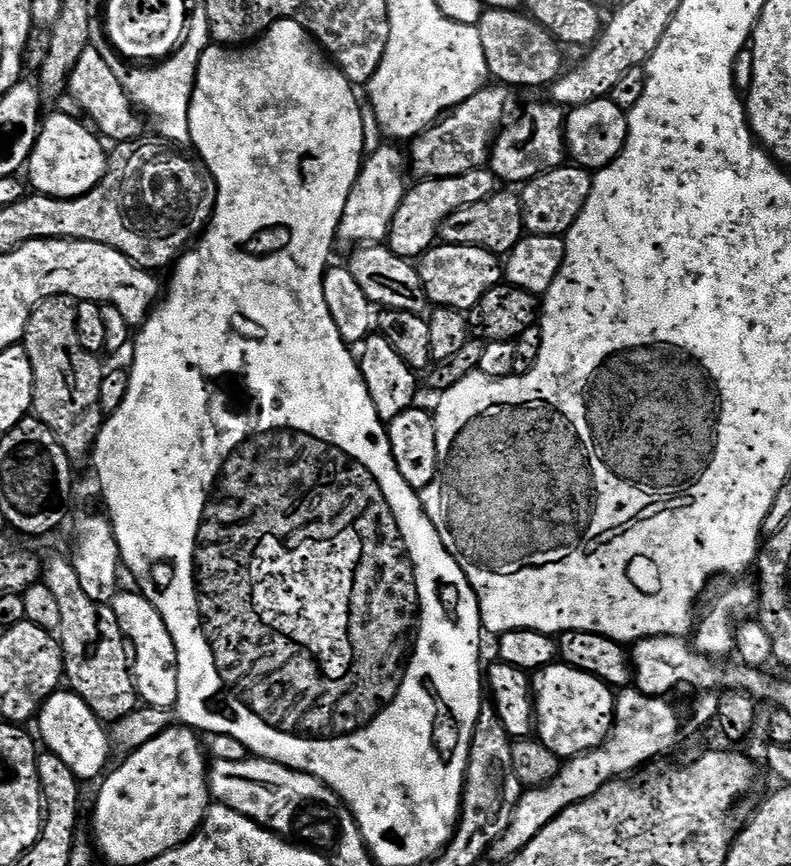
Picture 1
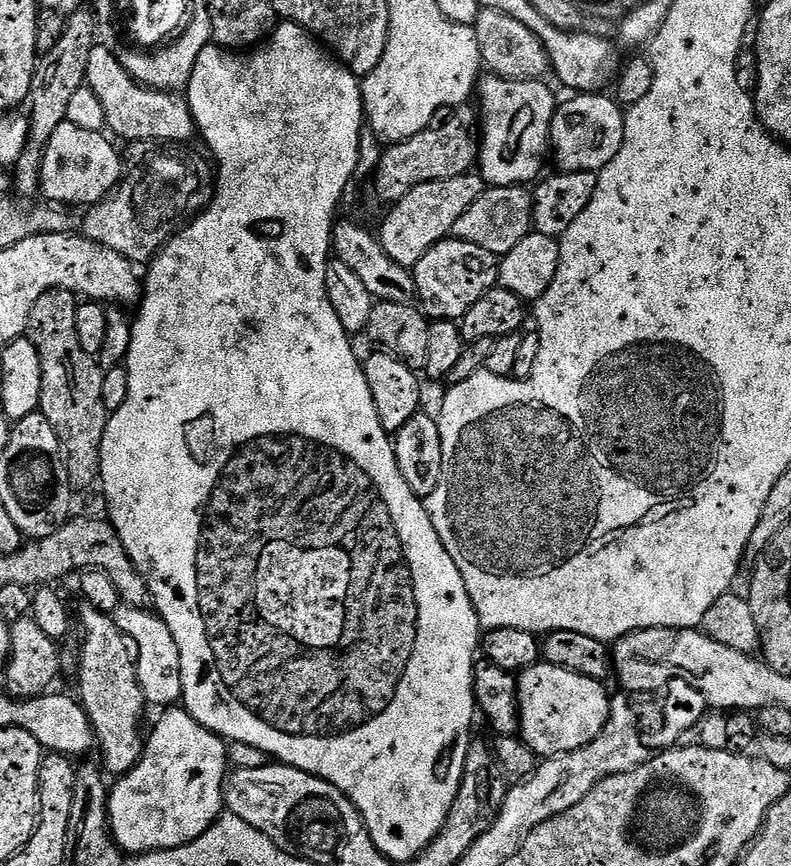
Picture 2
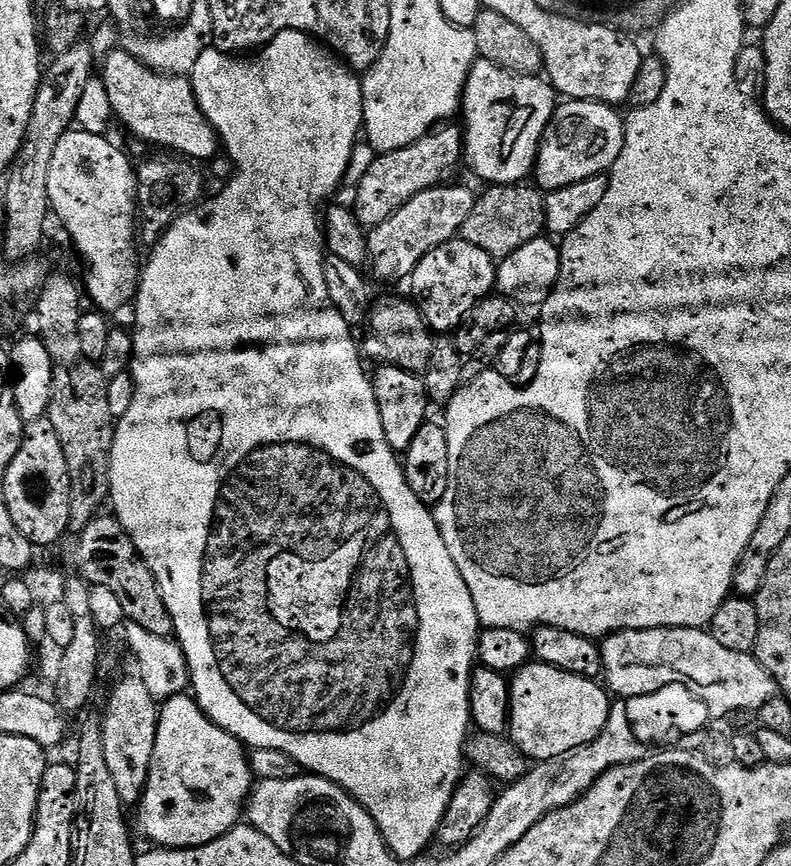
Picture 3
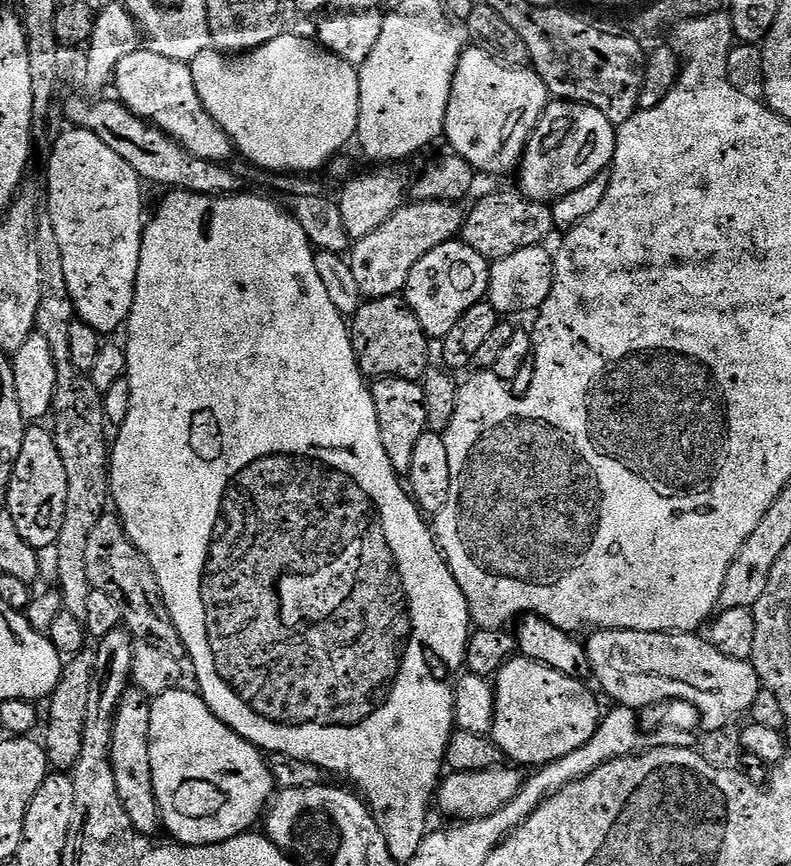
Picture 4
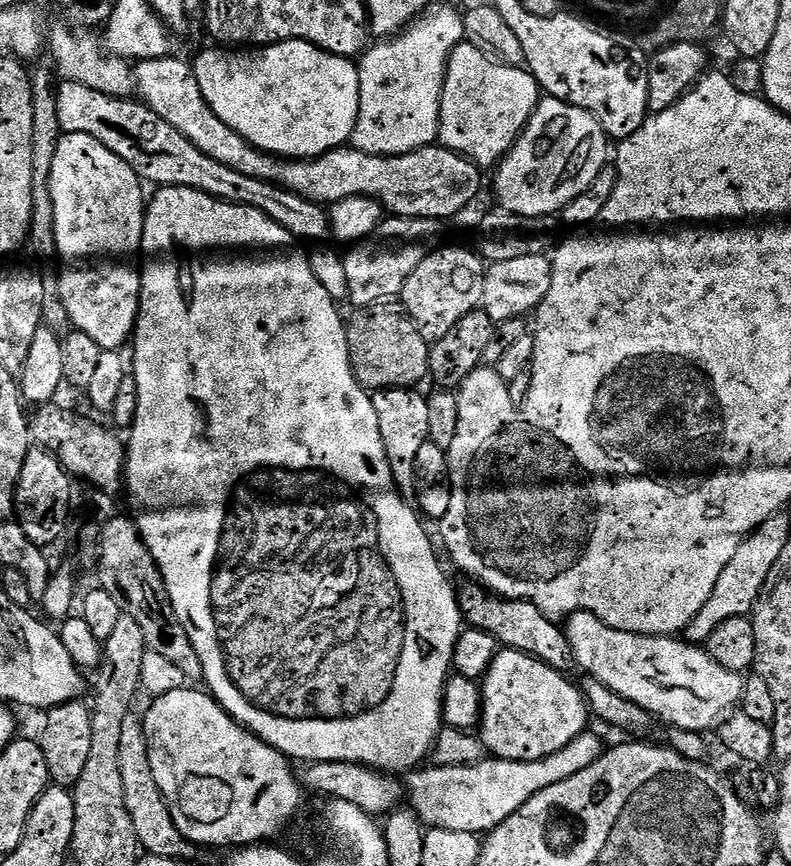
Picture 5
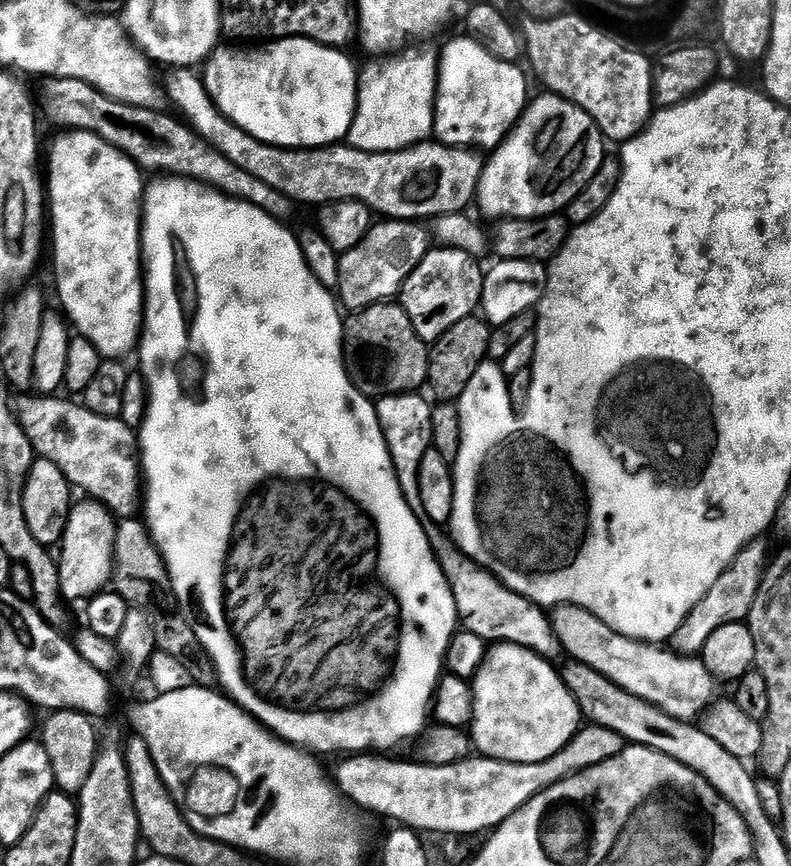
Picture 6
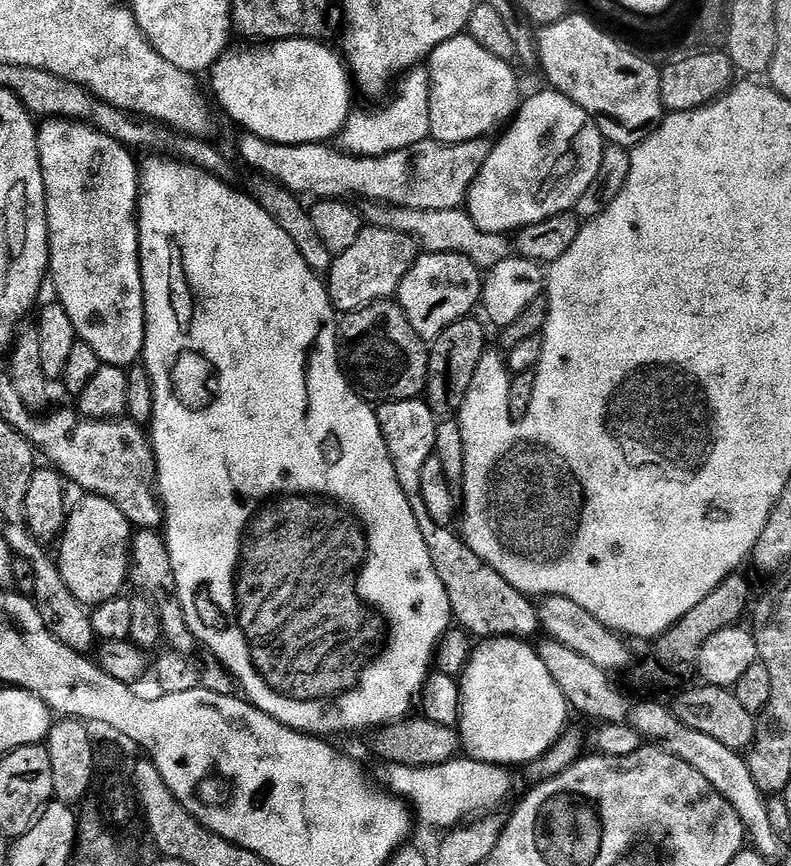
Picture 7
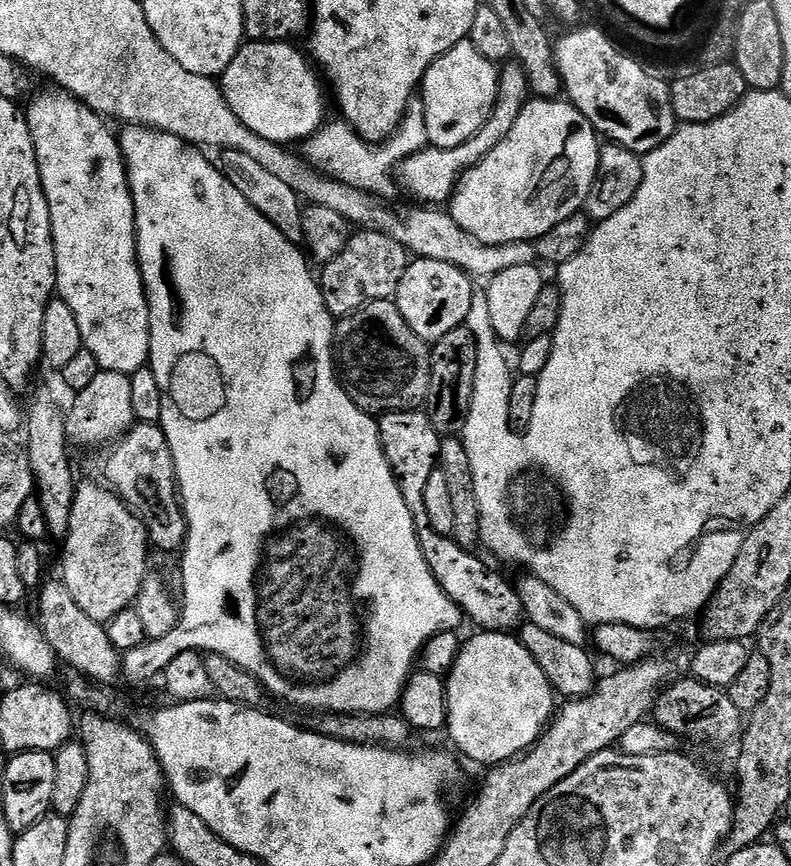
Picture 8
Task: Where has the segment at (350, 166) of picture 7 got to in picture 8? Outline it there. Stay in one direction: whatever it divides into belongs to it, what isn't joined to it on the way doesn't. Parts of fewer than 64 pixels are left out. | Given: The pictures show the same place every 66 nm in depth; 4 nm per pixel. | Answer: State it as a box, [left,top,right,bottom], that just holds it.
[398,62,530,205]

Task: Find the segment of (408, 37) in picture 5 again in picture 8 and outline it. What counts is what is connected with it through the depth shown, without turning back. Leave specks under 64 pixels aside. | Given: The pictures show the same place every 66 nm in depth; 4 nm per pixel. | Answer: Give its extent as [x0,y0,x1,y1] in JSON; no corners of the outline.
[302,99,429,198]

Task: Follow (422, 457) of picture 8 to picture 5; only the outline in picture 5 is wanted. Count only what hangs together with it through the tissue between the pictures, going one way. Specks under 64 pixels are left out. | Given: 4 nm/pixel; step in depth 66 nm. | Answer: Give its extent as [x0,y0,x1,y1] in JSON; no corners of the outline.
[371,388,573,673]

